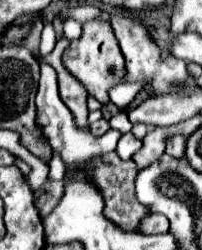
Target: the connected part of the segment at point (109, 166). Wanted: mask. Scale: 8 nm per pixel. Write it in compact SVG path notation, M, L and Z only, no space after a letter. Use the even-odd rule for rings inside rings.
M109 152L99 158L91 158L83 168L79 166L79 170L85 170L87 178L91 178L91 184L95 184L95 188L99 188L99 192L105 200L105 208L103 208L105 218L111 220L115 226L119 226L125 232L139 232L141 220L145 216L149 216L151 212L135 196L135 178L139 172L137 164L133 160L121 160L117 156L117 152Z

